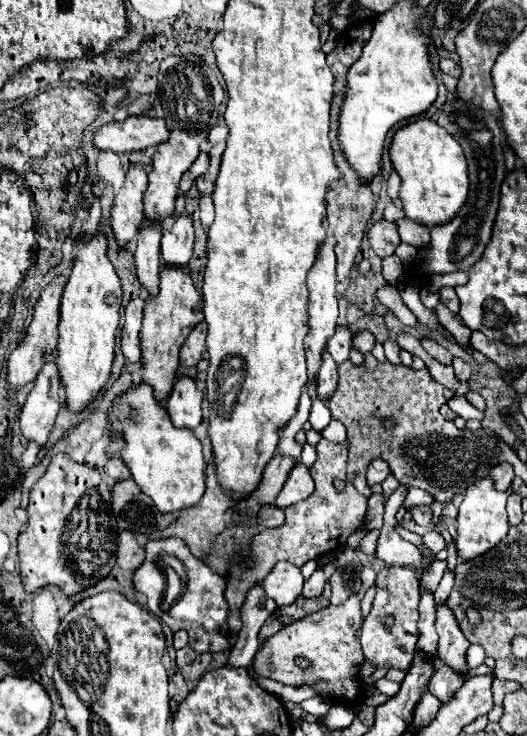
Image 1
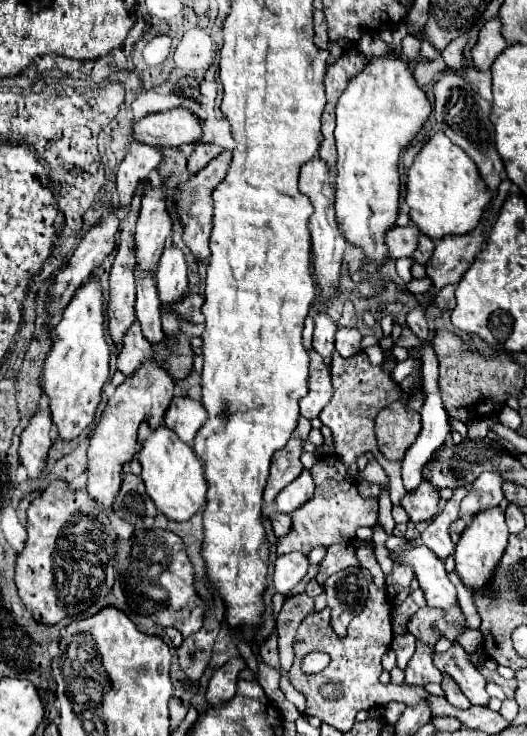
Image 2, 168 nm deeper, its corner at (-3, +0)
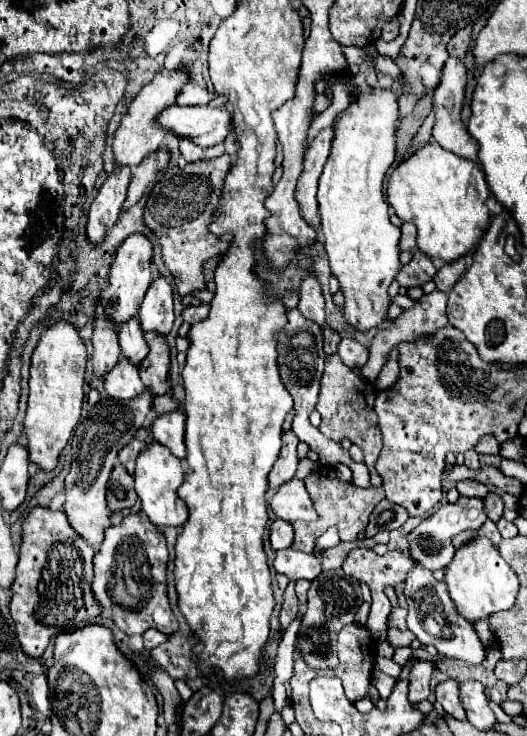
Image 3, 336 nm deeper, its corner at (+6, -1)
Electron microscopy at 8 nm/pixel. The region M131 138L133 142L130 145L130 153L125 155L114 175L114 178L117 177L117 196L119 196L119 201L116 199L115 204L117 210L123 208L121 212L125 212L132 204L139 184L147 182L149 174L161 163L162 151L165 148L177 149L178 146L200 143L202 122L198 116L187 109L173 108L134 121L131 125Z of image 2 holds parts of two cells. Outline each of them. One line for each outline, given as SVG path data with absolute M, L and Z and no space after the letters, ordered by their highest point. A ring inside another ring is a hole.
M173 108L145 116L131 125L131 138L162 149L200 143L202 122L187 109Z
M137 141L130 145L130 153L125 155L124 160L118 166L114 175L117 177L117 210L123 208L125 212L128 206L132 204L139 184L147 182L149 174L161 163L162 149L157 149Z

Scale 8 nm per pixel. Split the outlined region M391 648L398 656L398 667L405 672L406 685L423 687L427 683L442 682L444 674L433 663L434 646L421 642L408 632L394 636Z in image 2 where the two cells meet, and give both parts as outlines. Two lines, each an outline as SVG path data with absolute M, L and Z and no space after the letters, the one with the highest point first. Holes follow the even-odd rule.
M410 632L403 636L393 637L391 648L396 653L396 656L398 656L398 667L403 669L403 671L407 668L407 664L409 664L413 654L415 654L416 640L415 636L410 634Z
M419 639L416 640L415 654L404 669L406 685L423 687L427 683L442 682L444 674L433 663L435 653L434 646L429 646Z

